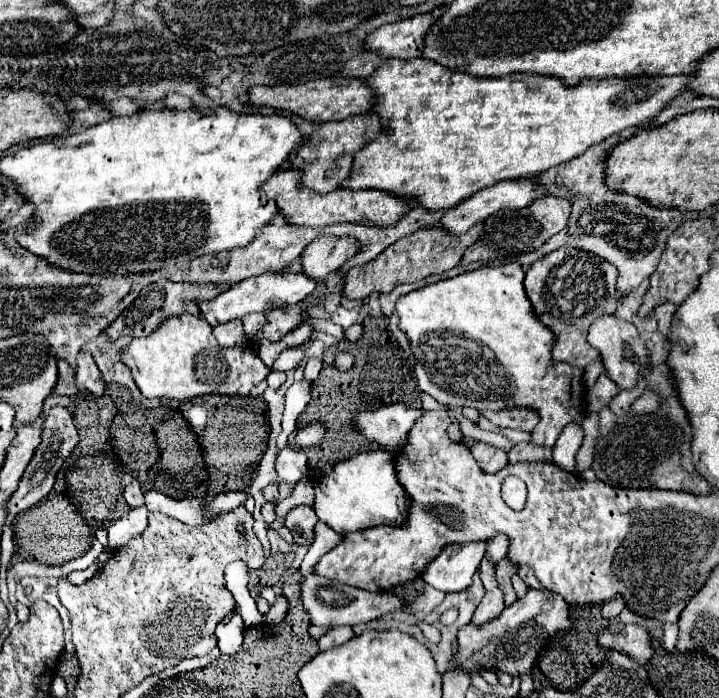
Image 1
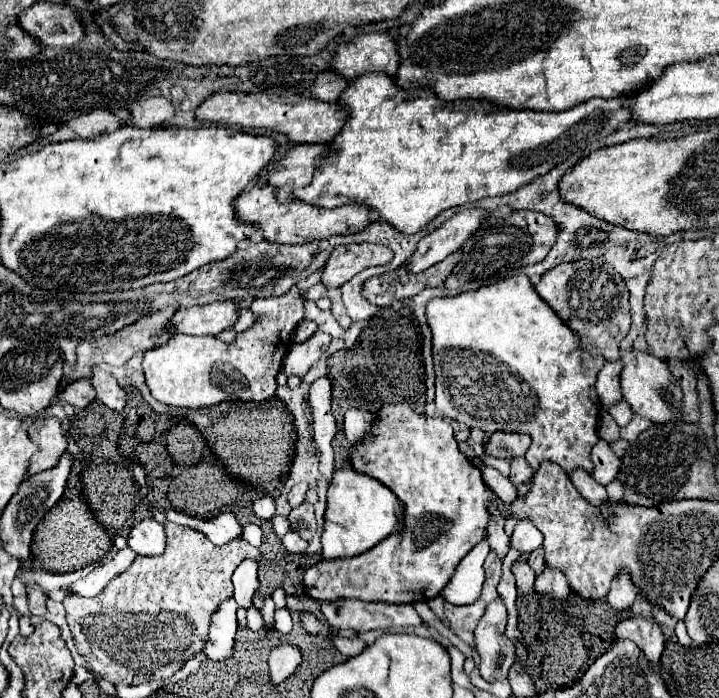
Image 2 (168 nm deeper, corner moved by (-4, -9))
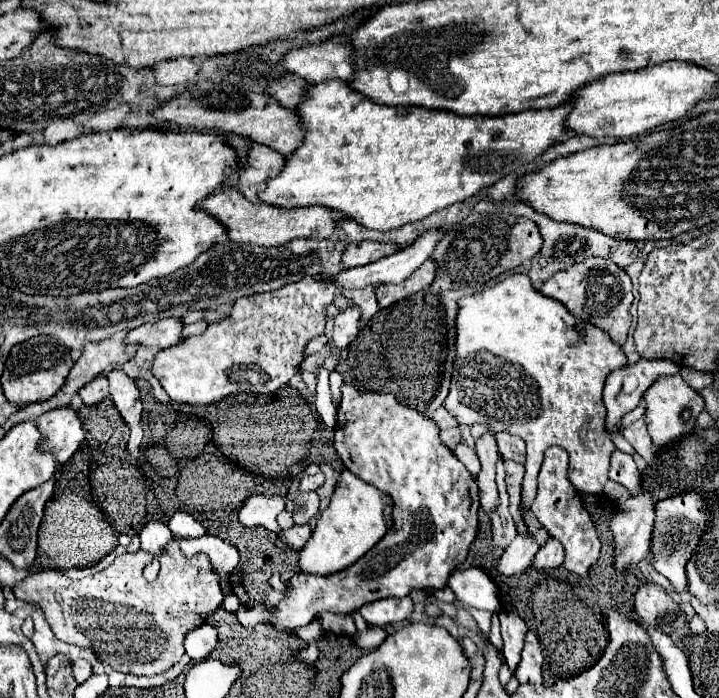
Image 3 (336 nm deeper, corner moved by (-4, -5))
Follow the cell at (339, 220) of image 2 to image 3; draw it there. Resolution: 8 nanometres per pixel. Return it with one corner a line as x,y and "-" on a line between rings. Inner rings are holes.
222,188
216,194
210,194
200,204
200,208
208,210
214,218
218,218
226,226
230,240
250,242
250,244
258,244
258,246
282,246
294,238
322,240
322,238
328,238
336,228
336,220
332,218
330,208
310,206
310,208
286,210
286,208
278,208
278,206
264,204
264,202
252,204
236,188

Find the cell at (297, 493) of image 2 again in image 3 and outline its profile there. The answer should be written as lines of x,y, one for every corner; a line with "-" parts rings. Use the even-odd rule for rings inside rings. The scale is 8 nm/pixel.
310,464
306,470
304,470
304,476
300,480
300,486
298,490
300,492
310,492
310,490
316,490
318,486
324,484
324,474
320,472
320,468
316,464

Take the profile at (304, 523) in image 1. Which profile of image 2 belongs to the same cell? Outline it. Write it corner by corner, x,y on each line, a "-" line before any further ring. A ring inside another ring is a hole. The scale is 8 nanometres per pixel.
304,502
304,504
300,504
300,506
296,506
296,508
292,508
290,510
290,514
288,514
288,520
290,520
290,526
292,526
292,530
296,530
304,540
312,540
312,536
314,536
314,524
316,524
316,520
314,520
314,506
312,504
308,504
308,502

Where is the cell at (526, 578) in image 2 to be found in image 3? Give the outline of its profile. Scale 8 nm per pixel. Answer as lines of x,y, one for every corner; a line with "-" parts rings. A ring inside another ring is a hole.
518,534
510,546
504,550
500,562
498,562
498,572
506,574
506,576
514,576
514,574
522,574
526,568
532,566
532,560
538,552
538,544
534,538
526,538
522,534

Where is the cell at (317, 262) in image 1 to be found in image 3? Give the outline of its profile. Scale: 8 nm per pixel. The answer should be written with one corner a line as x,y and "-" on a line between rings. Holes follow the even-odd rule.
352,242
346,246
344,254
342,254
342,268
354,268
354,266
364,266
370,262
376,262
380,258
386,258
390,254
394,254
398,250
398,246
394,244
382,244
382,242

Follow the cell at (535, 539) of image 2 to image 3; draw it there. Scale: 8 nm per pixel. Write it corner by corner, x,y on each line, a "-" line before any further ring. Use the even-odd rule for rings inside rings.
514,272
510,276
506,276
504,280
500,280
498,284
486,288
484,292
478,292
478,294
470,294
470,296
464,296
458,300
458,314
456,314
456,358
454,358
454,372
452,372
452,382
450,382
450,396
448,396
448,410
452,410
452,414
458,418
458,420
476,420
480,422
476,410
484,410
484,424
490,428
490,432
510,432
510,434
516,434
520,438
524,438
526,442
526,474
524,474
524,480
522,480
522,508
528,512
534,498
536,498
536,484
538,484
538,470
540,470
540,464
542,464
542,456
544,456
544,450
550,448
552,444
554,446
560,446
568,452
570,456
570,468
568,468
568,474
570,474
570,482
574,484
574,488
578,492
584,492
584,494
600,494
606,480
608,480
608,460
610,460
610,454
616,450
612,440
610,440
610,434
604,426
604,420
606,420
606,408
604,408
604,402
602,402
602,386
604,386
604,380
606,376
616,370
616,368
622,368
626,366
626,356
622,352
622,348
618,344
614,344
600,328
594,328
590,322
584,322
584,320
578,320
576,316
572,316
566,306
554,298
548,298
544,294
540,294
538,290
532,288
532,282
526,274
520,274
520,272

